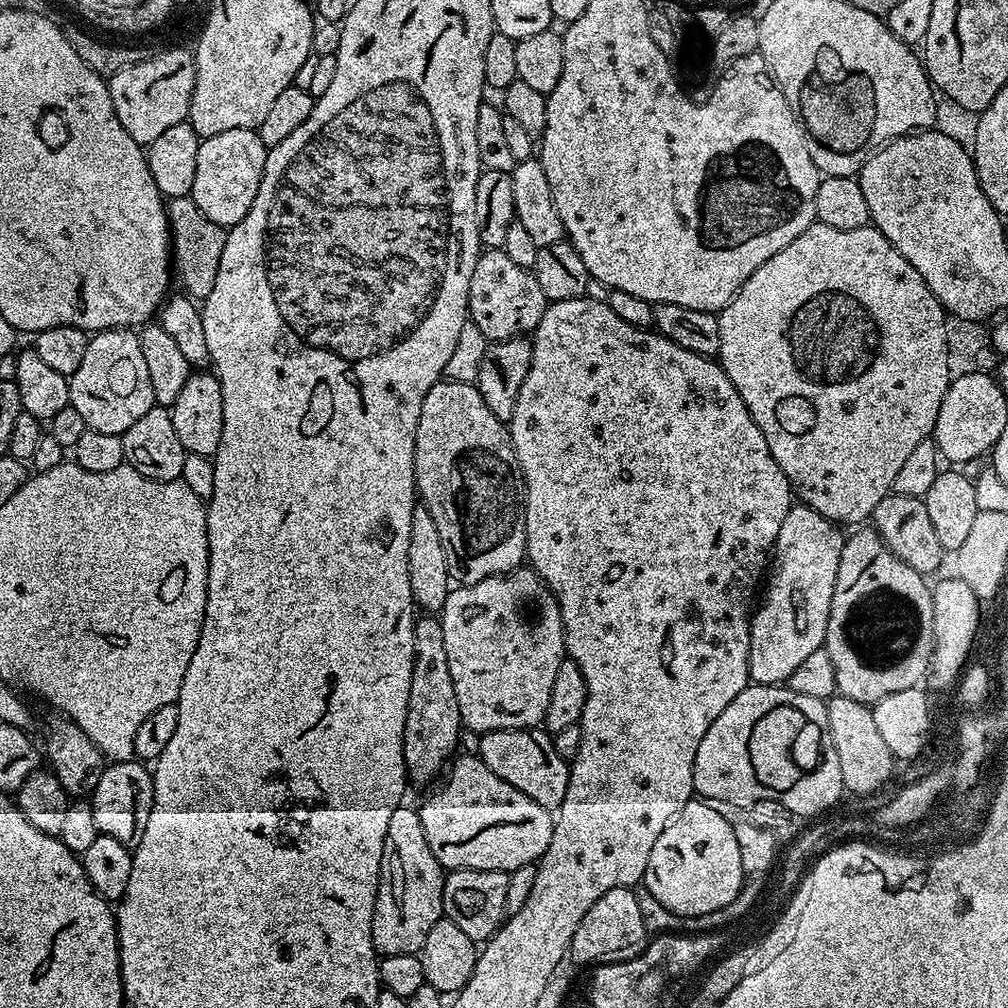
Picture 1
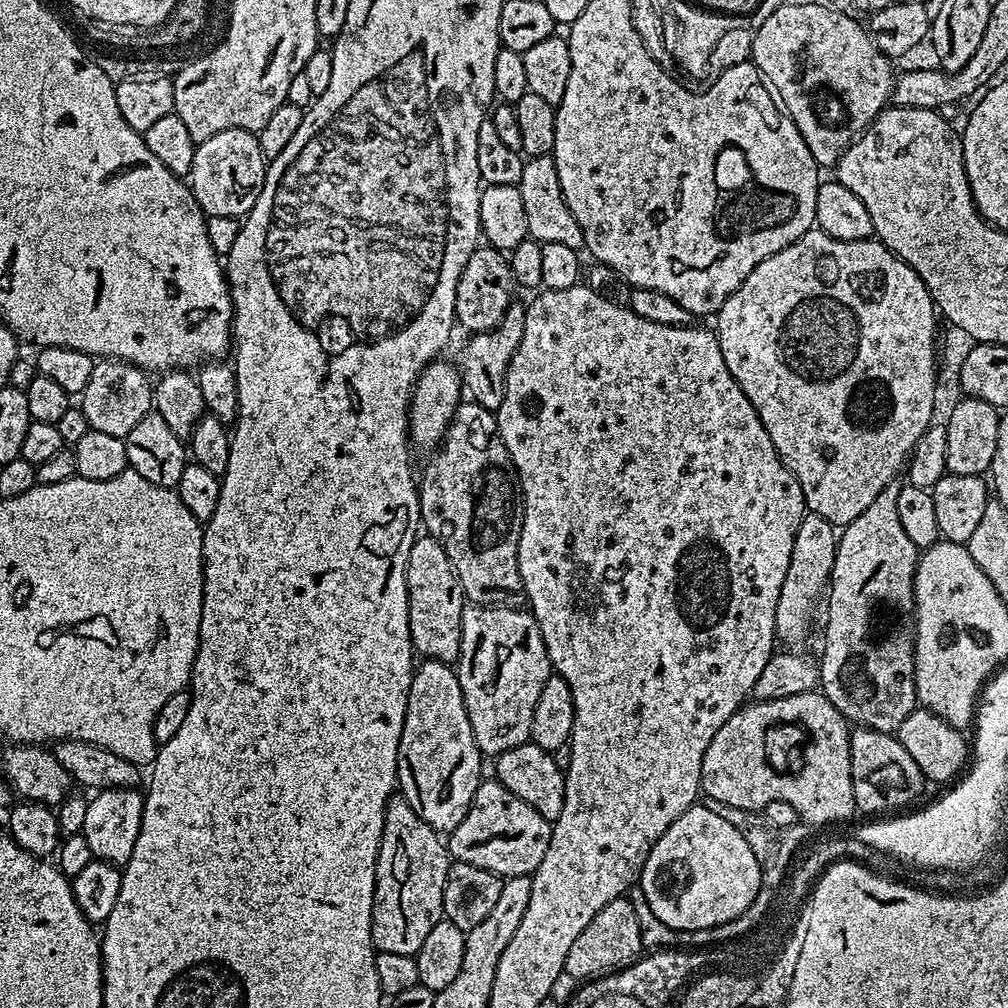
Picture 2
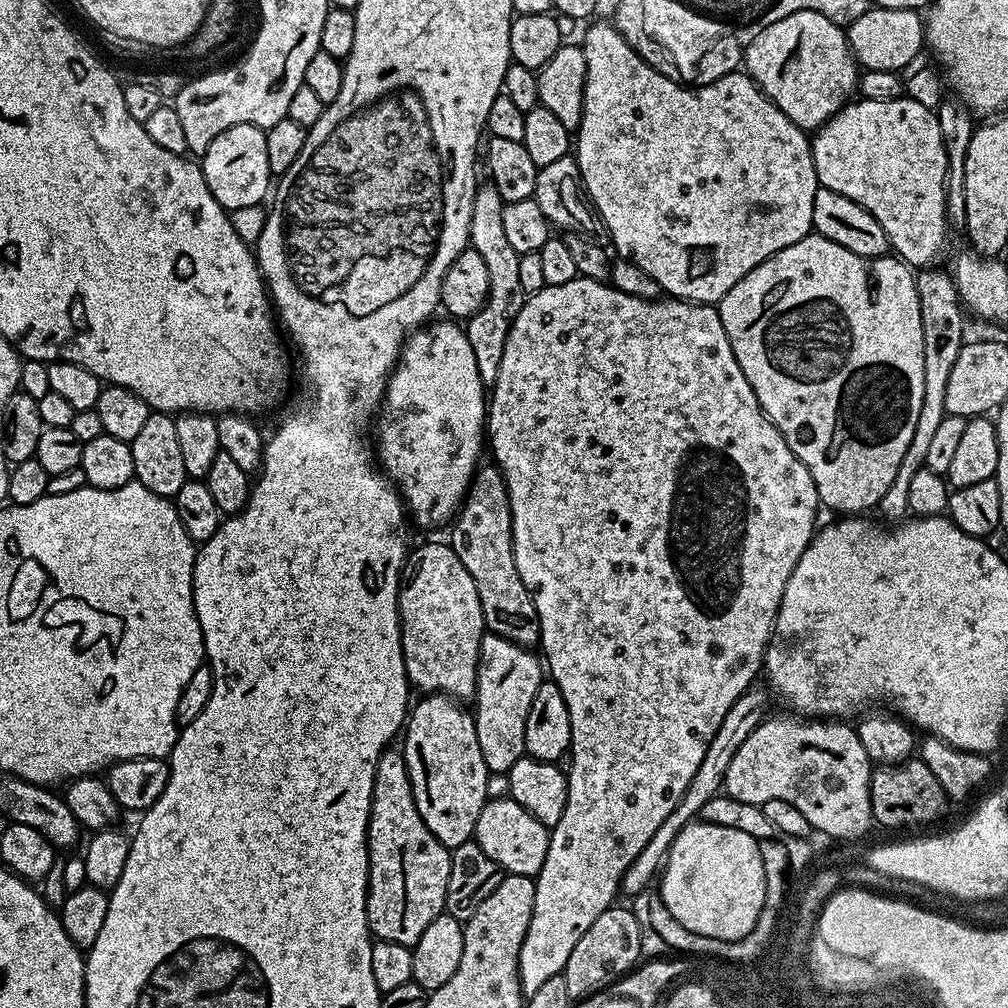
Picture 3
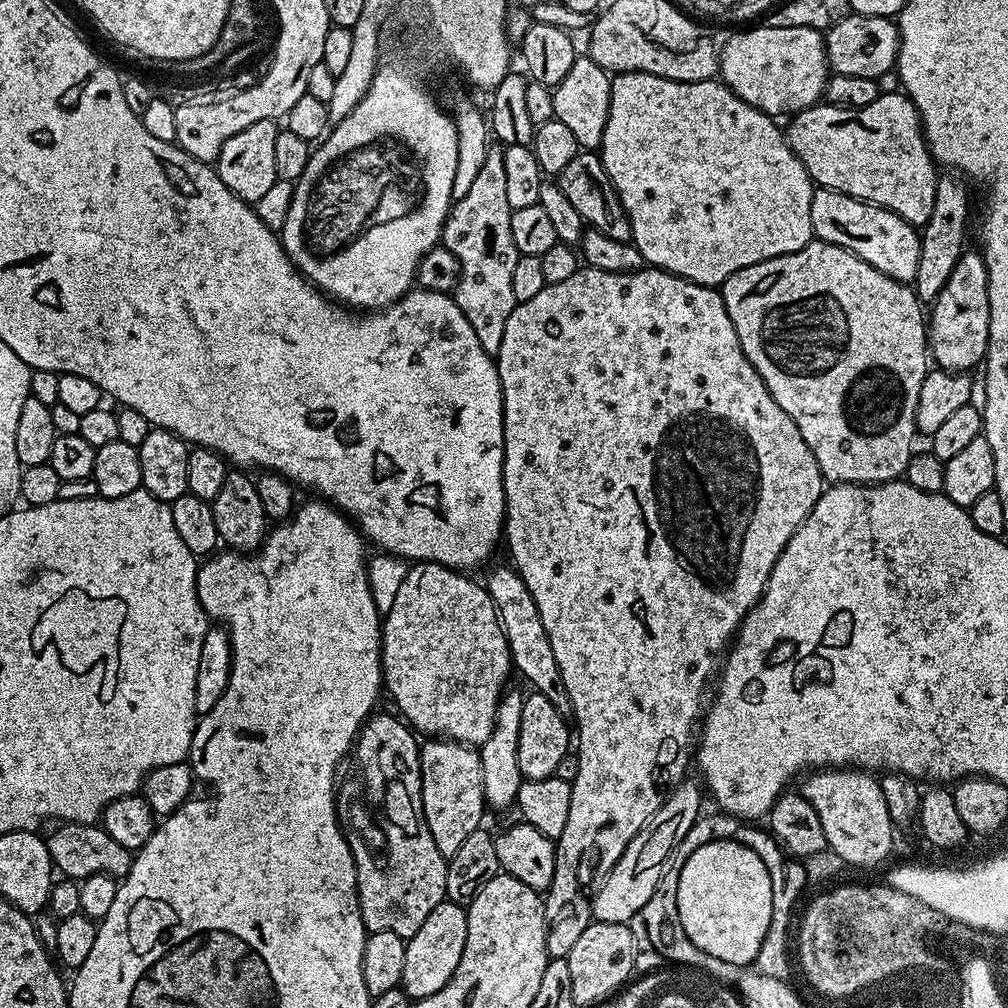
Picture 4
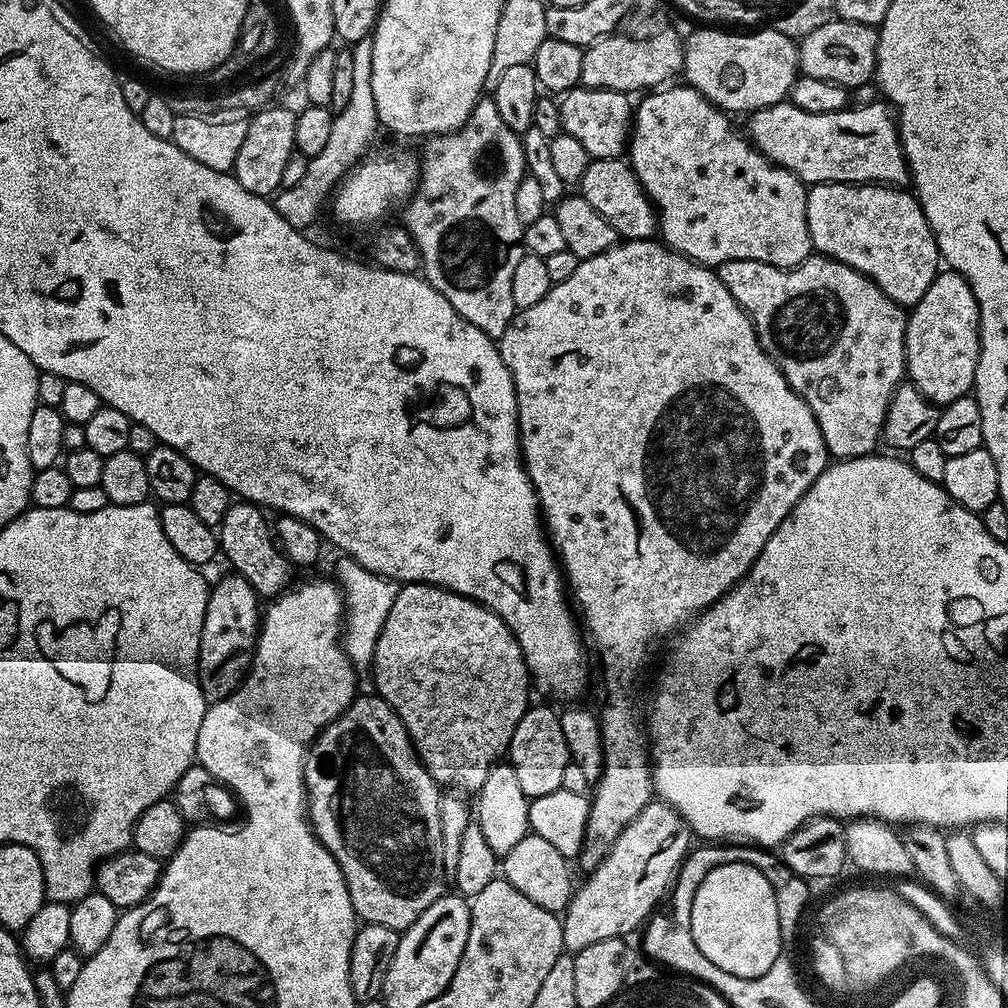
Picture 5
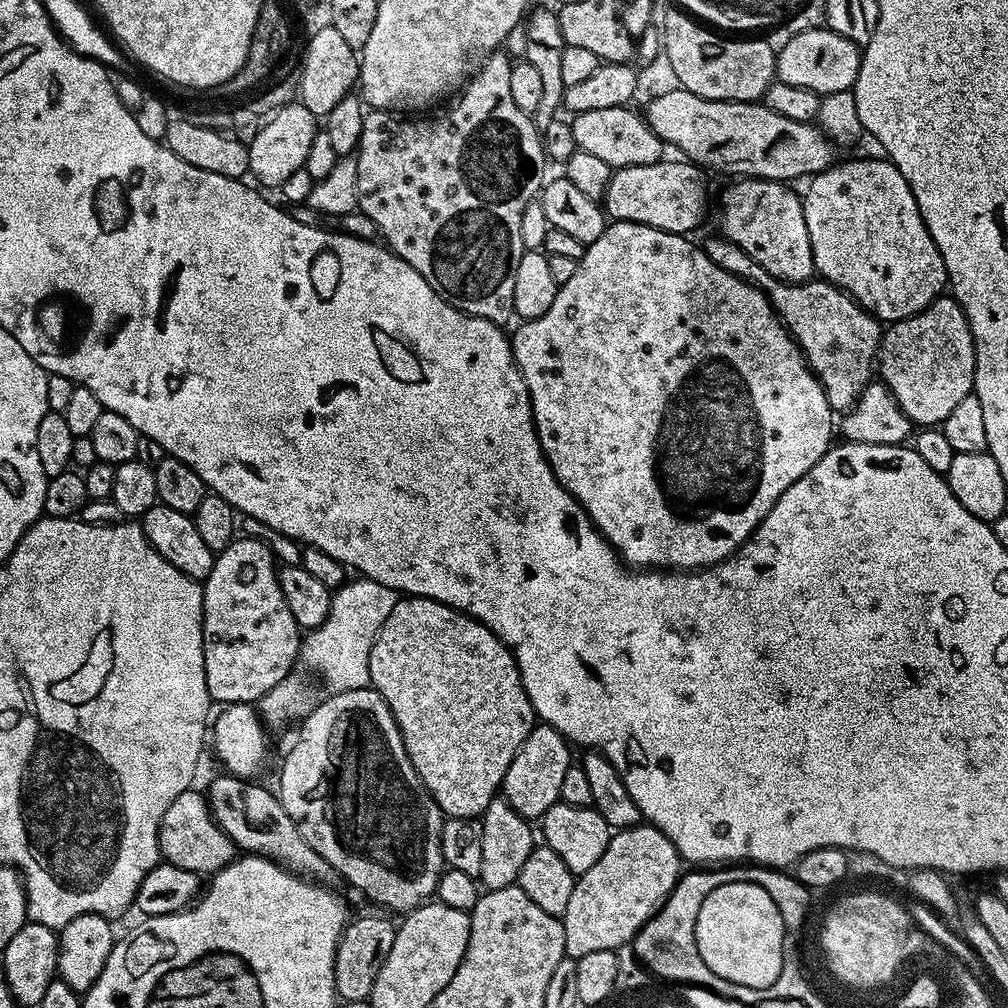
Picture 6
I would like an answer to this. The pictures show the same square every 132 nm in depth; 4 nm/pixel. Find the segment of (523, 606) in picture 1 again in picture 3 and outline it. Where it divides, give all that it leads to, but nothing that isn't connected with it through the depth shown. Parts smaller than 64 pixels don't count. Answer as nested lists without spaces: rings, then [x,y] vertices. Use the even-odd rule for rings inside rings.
[[[485,635],[484,641],[480,644],[474,715],[478,730],[478,747],[482,750],[482,758],[489,773],[506,774],[514,766],[514,762],[526,755],[526,714],[530,714],[530,702],[534,702],[534,694],[538,694],[538,686],[542,683],[540,668],[542,672],[542,660],[535,651],[523,648],[521,644],[515,644],[501,636]]]

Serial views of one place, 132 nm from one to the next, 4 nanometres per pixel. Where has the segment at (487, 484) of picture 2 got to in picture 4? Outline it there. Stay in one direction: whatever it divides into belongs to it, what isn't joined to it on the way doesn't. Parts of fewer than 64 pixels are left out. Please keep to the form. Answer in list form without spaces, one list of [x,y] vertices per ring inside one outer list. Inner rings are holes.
[[[505,564],[498,565],[489,574],[488,580],[486,579],[486,587],[496,607],[502,630],[506,634],[506,642],[512,655],[513,669],[517,673],[521,672],[532,683],[531,691],[542,694],[542,698],[548,699],[553,704],[554,710],[558,710],[558,714],[562,714],[566,718],[571,717],[570,694],[566,694],[566,682],[562,682],[562,670],[558,670],[558,661],[554,658],[554,649],[550,647],[550,638],[546,638],[546,626],[542,626],[542,614],[538,614],[538,606],[526,586],[526,582],[522,582],[522,578],[516,572],[515,567]]]

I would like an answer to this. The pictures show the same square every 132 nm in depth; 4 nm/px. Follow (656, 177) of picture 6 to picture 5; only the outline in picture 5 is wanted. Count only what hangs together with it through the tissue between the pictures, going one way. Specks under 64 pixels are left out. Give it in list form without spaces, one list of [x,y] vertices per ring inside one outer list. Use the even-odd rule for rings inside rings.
[[[589,159],[586,174],[582,174],[578,194],[614,226],[617,237],[624,240],[651,240],[658,232],[658,217],[652,201],[644,192],[638,178],[632,173],[632,165],[627,159],[593,160]]]

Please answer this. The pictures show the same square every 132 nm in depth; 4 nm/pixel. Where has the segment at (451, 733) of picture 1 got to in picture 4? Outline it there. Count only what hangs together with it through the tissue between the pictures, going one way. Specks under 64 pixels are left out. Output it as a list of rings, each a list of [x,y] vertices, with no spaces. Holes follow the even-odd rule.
[[[429,739],[420,744],[420,773],[422,810],[426,814],[426,826],[430,826],[430,834],[434,834],[434,846],[438,846],[445,858],[458,854],[462,842],[466,842],[466,838],[485,823],[479,751],[458,740]]]

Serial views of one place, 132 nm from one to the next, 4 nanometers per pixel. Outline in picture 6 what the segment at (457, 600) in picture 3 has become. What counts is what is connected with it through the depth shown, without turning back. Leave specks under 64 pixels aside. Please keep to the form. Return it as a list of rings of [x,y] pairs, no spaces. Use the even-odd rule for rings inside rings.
[[[404,596],[397,599],[394,610],[390,610],[390,618],[386,618],[386,622],[382,622],[382,630],[378,630],[378,638],[370,650],[370,678],[372,679],[371,687],[376,689],[378,695],[386,702],[386,706],[390,706],[398,730],[402,734],[406,754],[418,778],[426,786],[426,790],[432,795],[436,805],[440,807],[440,811],[448,818],[453,816],[483,817],[486,806],[490,806],[490,802],[497,799],[501,791],[506,770],[510,770],[510,762],[514,762],[514,754],[518,754],[522,742],[526,742],[526,738],[538,723],[536,711],[532,709],[532,703],[520,677],[520,668],[516,665],[516,659],[512,657],[512,651],[485,624],[479,624],[473,616],[467,616],[457,608],[451,608],[437,600],[421,596]]]

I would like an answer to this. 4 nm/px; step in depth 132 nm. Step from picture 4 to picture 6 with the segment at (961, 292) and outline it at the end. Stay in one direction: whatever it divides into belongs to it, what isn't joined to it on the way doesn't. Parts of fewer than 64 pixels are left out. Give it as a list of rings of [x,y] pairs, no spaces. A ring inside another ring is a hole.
[[[941,294],[929,308],[905,320],[889,323],[880,337],[878,376],[890,394],[894,394],[898,406],[902,406],[913,425],[943,425],[944,419],[954,411],[954,406],[958,406],[962,398],[973,395],[976,382],[976,351],[972,331],[958,301],[953,300],[951,295]]]

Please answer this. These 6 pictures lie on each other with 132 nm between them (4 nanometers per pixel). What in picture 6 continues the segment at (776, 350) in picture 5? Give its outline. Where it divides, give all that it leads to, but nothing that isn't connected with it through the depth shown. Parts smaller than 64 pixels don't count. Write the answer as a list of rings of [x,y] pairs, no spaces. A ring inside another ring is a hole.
[[[723,234],[715,235],[703,241],[706,258],[722,266],[722,270],[764,291],[800,352],[808,359],[812,373],[820,379],[833,413],[847,412],[858,394],[862,394],[862,390],[873,379],[880,351],[881,321],[847,292],[826,280],[813,278],[803,284],[785,284],[783,280],[775,280],[770,273],[762,270],[762,266],[758,266],[758,262],[754,262],[754,258],[750,258],[750,254],[746,254],[746,250],[742,250],[742,246],[734,246],[734,242],[730,242]]]

